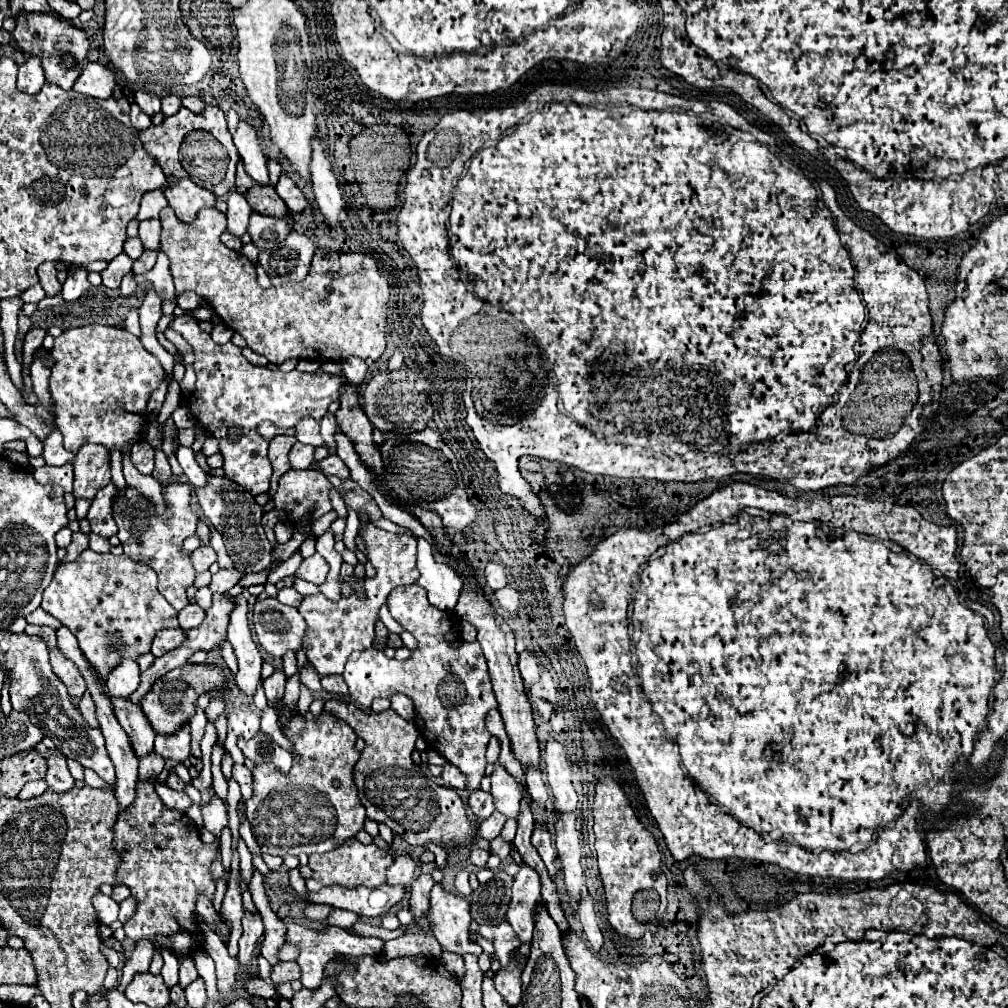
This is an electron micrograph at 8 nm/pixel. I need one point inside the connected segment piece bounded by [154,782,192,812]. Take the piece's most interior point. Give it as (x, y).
(176, 800)

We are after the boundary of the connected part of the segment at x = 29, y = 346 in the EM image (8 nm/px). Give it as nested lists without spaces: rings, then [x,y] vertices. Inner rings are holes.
[[[30,328],[24,336],[24,346],[22,346],[22,362],[24,366],[32,364],[32,354],[36,348],[42,346],[42,338],[46,336],[44,328]]]

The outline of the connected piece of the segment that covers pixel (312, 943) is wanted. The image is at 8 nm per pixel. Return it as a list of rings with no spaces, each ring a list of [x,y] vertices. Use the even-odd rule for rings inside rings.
[[[286,922],[286,942],[294,944],[300,948],[300,954],[296,958],[296,964],[300,966],[300,982],[306,988],[316,988],[320,986],[320,980],[324,978],[324,966],[336,956],[336,954],[346,954],[346,956],[374,956],[384,948],[384,940],[380,938],[358,938],[342,928],[330,926],[324,932],[314,932],[310,928],[304,928],[296,922]]]

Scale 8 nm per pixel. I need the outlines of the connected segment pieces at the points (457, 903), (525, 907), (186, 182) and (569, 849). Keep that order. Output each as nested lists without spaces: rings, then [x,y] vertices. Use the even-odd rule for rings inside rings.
[[[434,884],[432,900],[430,900],[428,920],[432,922],[432,930],[436,940],[444,950],[454,954],[482,954],[482,948],[468,938],[470,930],[470,906],[468,900],[444,890],[442,884]]]
[[[522,864],[520,872],[514,876],[512,886],[512,900],[506,912],[508,924],[514,928],[518,940],[530,942],[534,932],[534,920],[532,920],[532,908],[540,900],[540,878],[538,872],[530,866]]]
[[[172,178],[172,186],[164,186],[162,192],[182,222],[192,222],[198,210],[214,206],[216,202],[214,194],[210,194],[190,178]]]
[[[560,814],[556,818],[556,850],[562,862],[566,890],[572,896],[572,900],[578,900],[578,896],[582,896],[586,880],[580,866],[582,854],[574,822],[576,822],[574,814]]]

